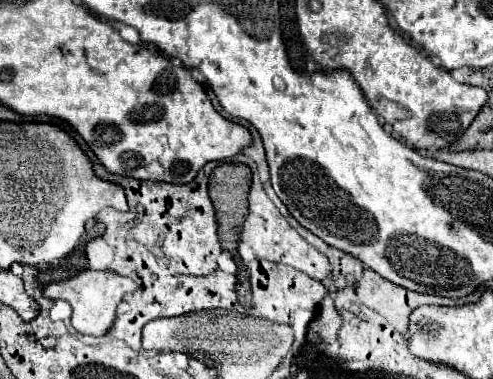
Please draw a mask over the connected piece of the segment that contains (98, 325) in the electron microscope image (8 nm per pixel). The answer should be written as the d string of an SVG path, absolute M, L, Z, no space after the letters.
M85 270L85 272L69 278L69 280L49 284L43 290L43 294L47 298L61 298L61 300L67 300L71 304L71 308L73 308L71 322L73 322L73 328L77 332L81 332L81 334L93 334L93 336L103 336L113 326L117 304L123 300L125 294L135 292L135 288L137 288L137 284L131 278L119 276L115 272Z

